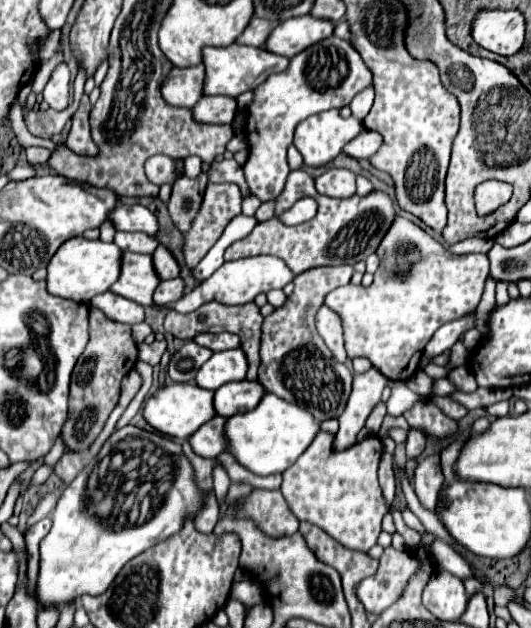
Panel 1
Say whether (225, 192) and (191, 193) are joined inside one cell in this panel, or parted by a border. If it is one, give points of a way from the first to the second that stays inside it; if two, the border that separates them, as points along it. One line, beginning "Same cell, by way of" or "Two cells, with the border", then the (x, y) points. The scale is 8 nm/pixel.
Two cells, with the border (183, 232), (190, 228), (191, 220), (198, 213), (199, 204), (202, 204), (203, 192), (206, 190), (206, 185), (209, 182)

